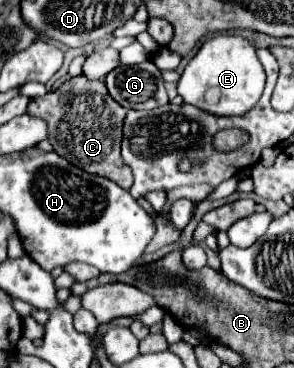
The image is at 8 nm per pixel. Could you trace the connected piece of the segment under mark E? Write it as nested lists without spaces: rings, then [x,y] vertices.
[[[217,35],[207,39],[197,55],[185,65],[177,83],[177,91],[185,103],[219,117],[245,115],[261,99],[265,87],[265,71],[255,55],[255,47],[235,35]]]

